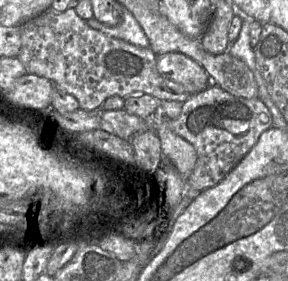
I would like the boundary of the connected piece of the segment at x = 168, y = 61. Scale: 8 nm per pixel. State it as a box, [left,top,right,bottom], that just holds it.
[156,52,211,95]

